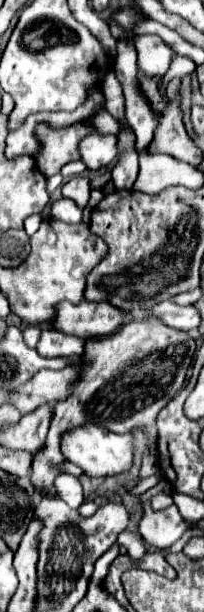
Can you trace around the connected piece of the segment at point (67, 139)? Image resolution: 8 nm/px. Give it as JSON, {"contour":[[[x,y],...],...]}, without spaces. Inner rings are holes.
{"contour":[[[75,123],[71,127],[59,129],[59,131],[49,129],[49,127],[39,127],[37,135],[41,137],[41,143],[43,143],[39,155],[35,157],[39,171],[45,177],[51,177],[51,175],[59,173],[59,169],[65,163],[79,159],[77,145],[89,133],[95,133],[95,131],[85,123]]]}

